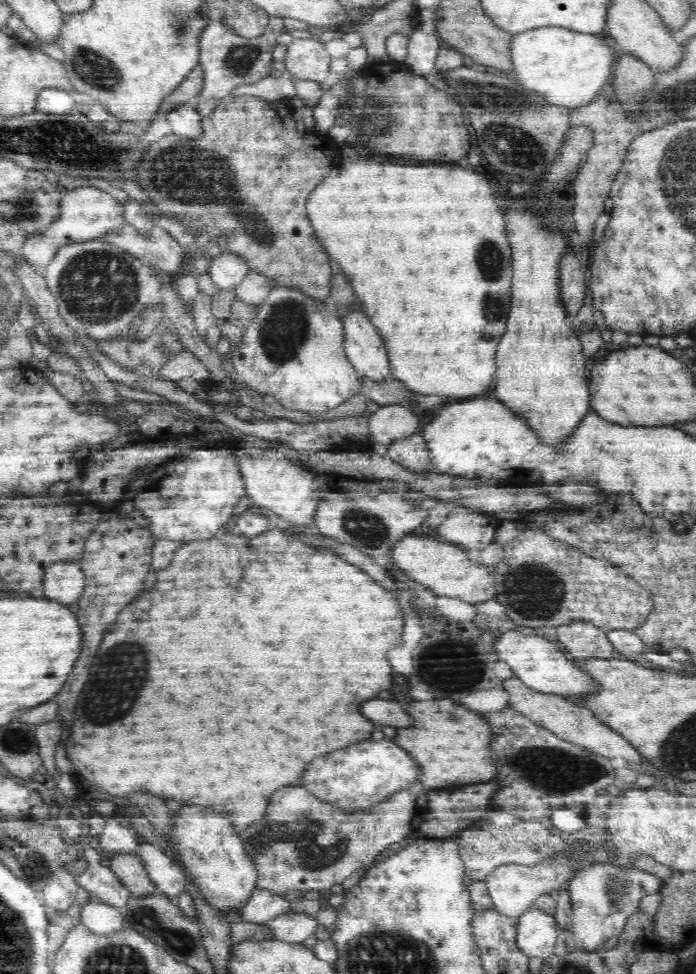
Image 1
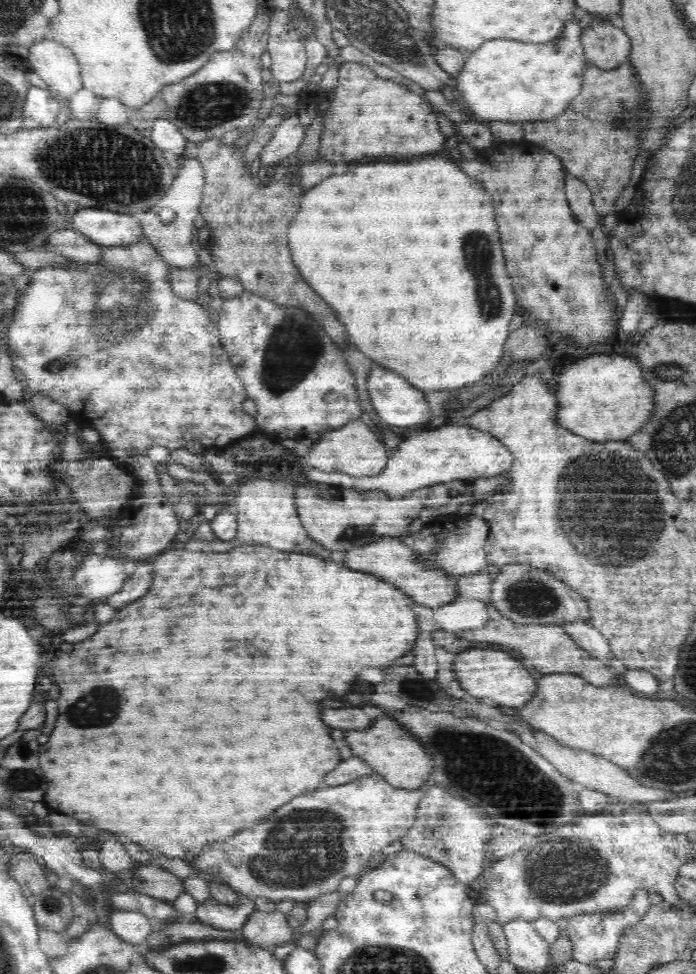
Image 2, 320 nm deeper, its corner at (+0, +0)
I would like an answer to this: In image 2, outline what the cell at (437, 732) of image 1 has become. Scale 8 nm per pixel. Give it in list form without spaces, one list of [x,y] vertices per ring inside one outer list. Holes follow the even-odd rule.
[[[388,713],[376,717],[364,730],[345,732],[344,740],[350,747],[352,755],[366,759],[374,767],[376,776],[385,778],[385,781],[394,787],[414,790],[426,784],[426,780],[430,778],[430,770],[434,762],[430,760],[433,757],[427,752],[425,744],[412,731],[406,729],[398,719],[390,717]]]

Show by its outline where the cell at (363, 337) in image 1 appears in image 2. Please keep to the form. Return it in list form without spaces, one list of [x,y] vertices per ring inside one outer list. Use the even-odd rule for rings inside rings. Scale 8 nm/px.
[[[376,368],[367,376],[367,389],[374,405],[374,410],[378,413],[381,421],[389,426],[401,426],[402,428],[416,428],[426,422],[430,422],[430,406],[424,400],[424,394],[416,388],[412,388],[402,376],[396,372]]]

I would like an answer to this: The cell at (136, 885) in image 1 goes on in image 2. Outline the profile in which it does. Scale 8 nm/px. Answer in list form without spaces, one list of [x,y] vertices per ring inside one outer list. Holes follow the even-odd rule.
[[[154,863],[135,865],[132,871],[134,872],[132,889],[140,894],[159,901],[174,901],[185,892],[179,876]]]

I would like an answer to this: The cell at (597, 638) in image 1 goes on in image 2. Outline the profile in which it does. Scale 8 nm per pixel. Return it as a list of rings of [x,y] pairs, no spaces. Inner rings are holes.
[[[488,603],[488,622],[484,626],[475,629],[458,631],[457,636],[462,640],[475,640],[476,642],[488,642],[502,646],[502,650],[514,650],[524,658],[525,666],[536,666],[538,670],[544,670],[548,674],[578,674],[588,679],[594,686],[606,686],[609,682],[619,679],[619,675],[612,672],[612,667],[594,658],[587,651],[582,650],[570,634],[559,624],[520,624],[512,622],[509,618],[502,616],[495,607]]]

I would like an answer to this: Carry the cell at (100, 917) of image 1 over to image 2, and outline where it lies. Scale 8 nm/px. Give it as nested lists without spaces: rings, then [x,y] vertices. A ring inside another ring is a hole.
[[[118,909],[118,911],[111,913],[110,925],[108,927],[120,939],[143,948],[154,924],[155,921],[151,917],[144,916],[136,911]]]

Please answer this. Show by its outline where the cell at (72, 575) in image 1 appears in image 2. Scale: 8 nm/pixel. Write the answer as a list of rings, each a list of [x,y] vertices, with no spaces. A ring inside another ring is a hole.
[[[89,554],[73,571],[73,580],[80,597],[92,602],[104,600],[122,588],[139,561],[124,560],[115,555]]]

